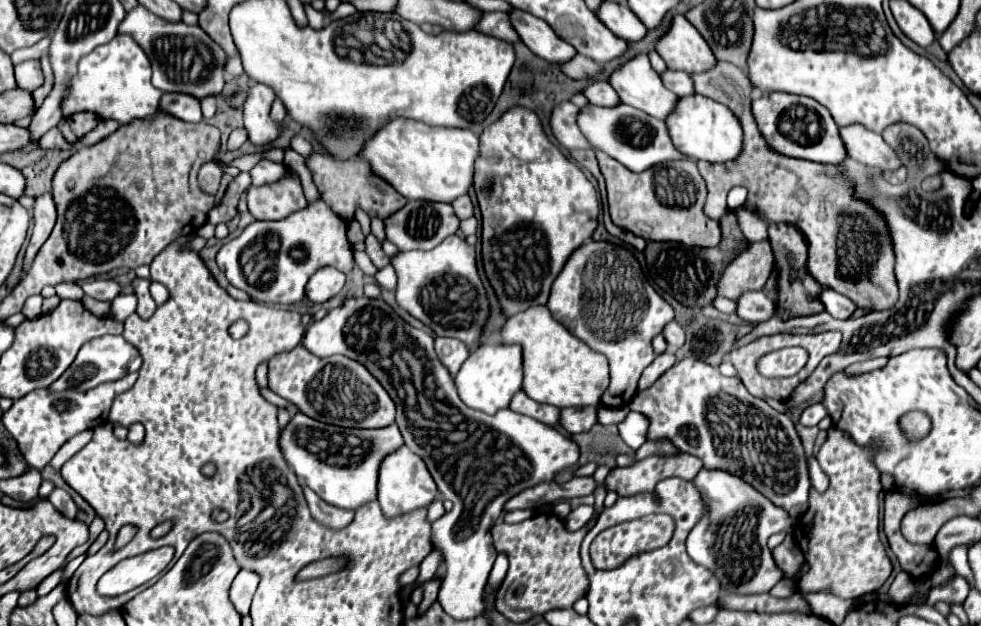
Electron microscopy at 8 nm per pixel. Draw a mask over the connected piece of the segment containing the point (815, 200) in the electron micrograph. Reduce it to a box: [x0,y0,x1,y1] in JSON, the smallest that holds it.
[690,61,898,311]

